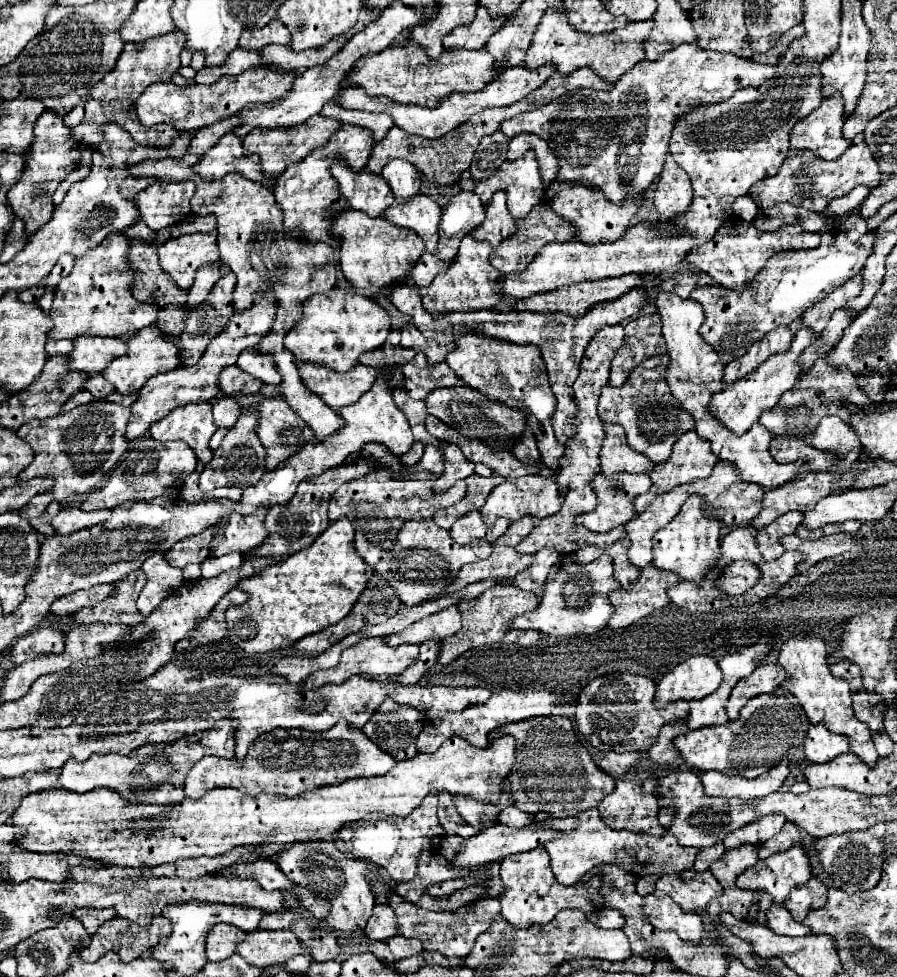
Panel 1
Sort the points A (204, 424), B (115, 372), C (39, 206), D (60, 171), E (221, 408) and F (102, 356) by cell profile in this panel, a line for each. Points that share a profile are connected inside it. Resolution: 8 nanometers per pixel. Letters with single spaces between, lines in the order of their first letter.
A
B
C D
E
F

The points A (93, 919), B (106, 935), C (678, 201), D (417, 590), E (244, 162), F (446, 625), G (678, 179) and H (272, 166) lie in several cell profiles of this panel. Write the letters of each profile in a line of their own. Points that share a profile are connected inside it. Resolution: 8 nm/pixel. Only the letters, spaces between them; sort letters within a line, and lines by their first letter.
A
B
C G
D
E
F
H

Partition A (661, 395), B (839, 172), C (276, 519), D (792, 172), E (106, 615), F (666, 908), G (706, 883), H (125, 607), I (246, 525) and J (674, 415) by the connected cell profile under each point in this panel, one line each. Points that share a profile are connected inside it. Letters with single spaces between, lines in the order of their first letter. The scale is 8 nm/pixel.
A J
B D
C
E H
F
G
I

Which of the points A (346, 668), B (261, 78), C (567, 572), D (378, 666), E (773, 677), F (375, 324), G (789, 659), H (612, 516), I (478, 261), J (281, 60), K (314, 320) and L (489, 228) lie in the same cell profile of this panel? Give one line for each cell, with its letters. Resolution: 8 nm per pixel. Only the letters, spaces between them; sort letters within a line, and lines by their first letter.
A D
B
C
E
F K
G
H
I
J
L

